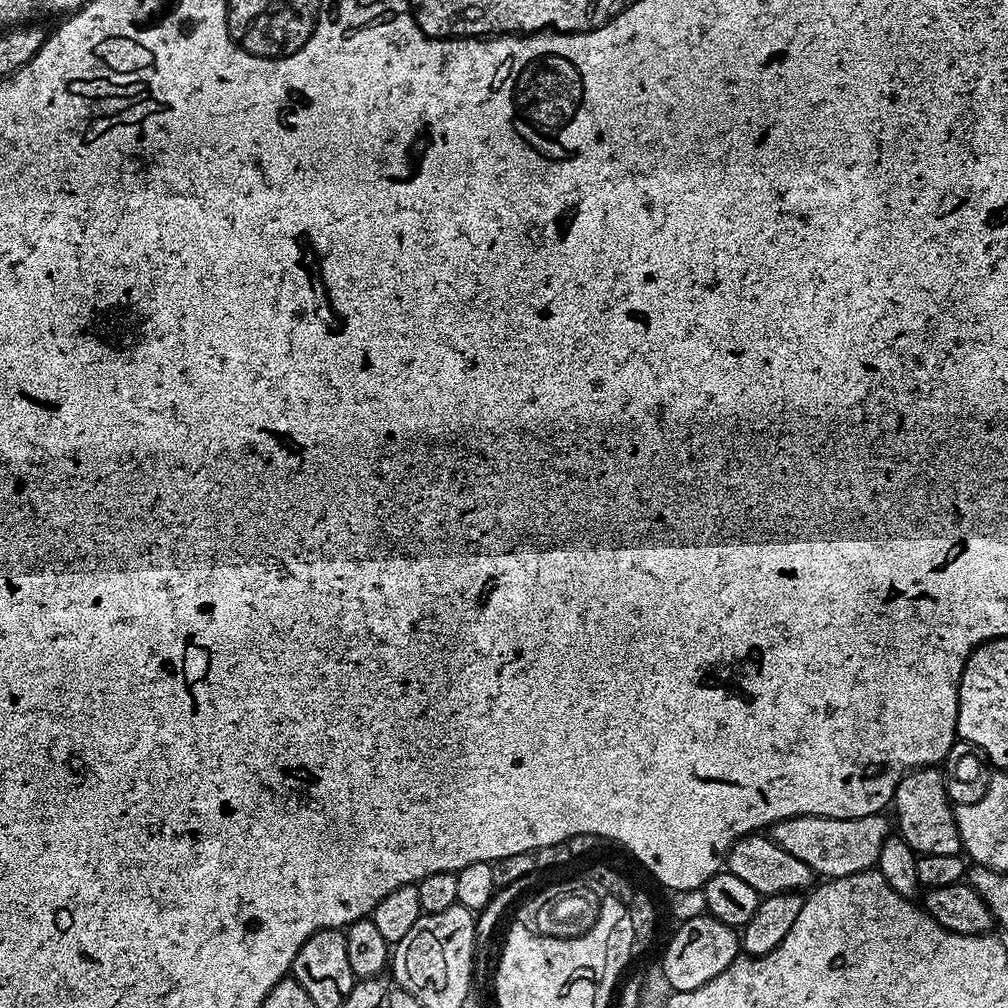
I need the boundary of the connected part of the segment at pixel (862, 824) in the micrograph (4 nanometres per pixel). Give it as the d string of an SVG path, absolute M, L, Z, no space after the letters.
M887 815L866 818L822 818L821 816L795 816L771 825L770 838L782 850L794 854L798 862L806 862L813 874L820 878L842 878L875 869L880 863L882 846L890 835Z

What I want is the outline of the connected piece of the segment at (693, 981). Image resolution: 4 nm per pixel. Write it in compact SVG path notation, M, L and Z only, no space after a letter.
M703 914L679 921L675 927L676 933L664 948L664 980L672 992L689 992L706 986L706 982L718 978L718 974L741 955L742 940L737 929L726 926L726 922L718 922L718 918Z

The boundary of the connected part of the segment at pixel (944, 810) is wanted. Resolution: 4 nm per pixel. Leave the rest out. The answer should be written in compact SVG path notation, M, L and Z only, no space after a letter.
M935 767L918 768L903 776L896 788L894 809L900 819L900 835L919 855L954 854L961 855L962 845L956 825L956 813L948 798L945 781Z

